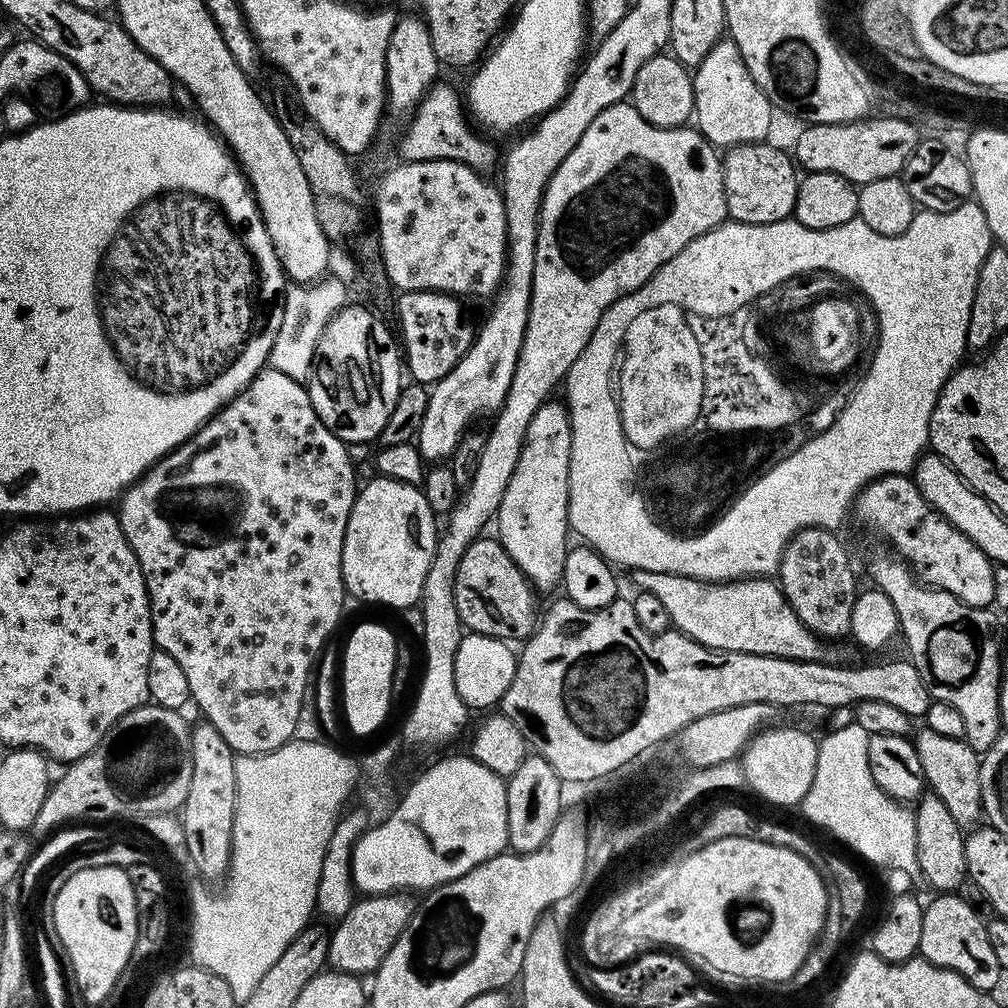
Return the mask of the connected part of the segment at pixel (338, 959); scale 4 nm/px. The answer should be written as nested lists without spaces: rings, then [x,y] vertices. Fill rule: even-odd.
[[[389,894],[357,899],[351,910],[331,929],[327,963],[335,971],[348,972],[351,976],[364,978],[375,973],[386,954],[390,954],[390,946],[394,946],[394,942],[412,917],[414,904],[407,898],[409,899],[404,894]]]

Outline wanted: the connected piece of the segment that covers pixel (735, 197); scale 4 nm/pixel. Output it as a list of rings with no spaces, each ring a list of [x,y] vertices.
[[[772,142],[738,144],[727,149],[722,156],[724,167],[724,193],[728,215],[743,224],[773,224],[792,216],[798,183],[797,165]]]

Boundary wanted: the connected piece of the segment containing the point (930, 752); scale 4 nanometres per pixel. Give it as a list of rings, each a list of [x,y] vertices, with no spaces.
[[[920,726],[916,736],[914,732],[914,743],[931,795],[937,796],[946,806],[946,810],[950,810],[956,824],[975,825],[979,821],[976,819],[981,819],[984,811],[980,781],[981,757],[962,738],[946,738],[946,734],[934,734],[934,730],[927,726]]]

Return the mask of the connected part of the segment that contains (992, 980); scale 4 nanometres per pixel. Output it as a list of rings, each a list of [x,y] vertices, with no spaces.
[[[940,894],[935,898],[937,900],[923,905],[919,955],[934,966],[966,978],[966,982],[970,982],[970,986],[978,990],[983,992],[996,990],[1002,980],[1002,973],[997,955],[990,946],[990,934],[985,917],[980,917],[975,906],[967,904],[960,894]]]

